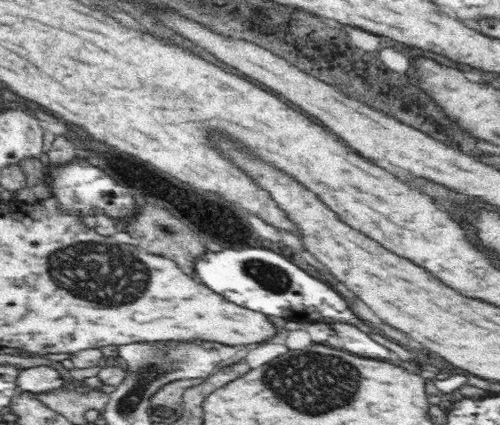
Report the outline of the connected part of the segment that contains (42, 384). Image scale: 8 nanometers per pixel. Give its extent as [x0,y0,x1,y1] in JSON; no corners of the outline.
[16,365,62,393]

